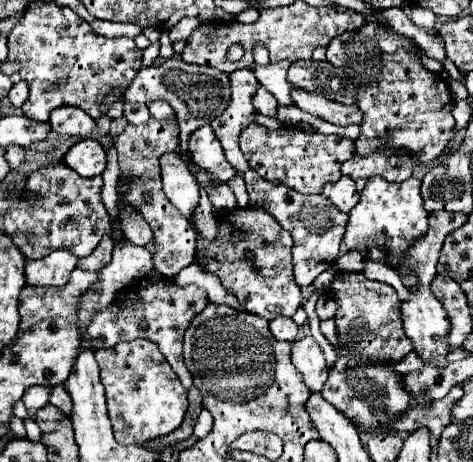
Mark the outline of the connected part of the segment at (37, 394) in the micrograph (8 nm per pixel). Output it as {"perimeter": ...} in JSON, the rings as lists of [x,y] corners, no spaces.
{"perimeter":[[[46,385],[28,387],[28,391],[24,393],[24,399],[22,399],[22,401],[24,401],[26,409],[28,409],[28,417],[30,417],[30,419],[34,419],[36,411],[48,403],[48,399],[50,399],[50,395],[52,395],[52,389],[54,389],[54,387],[46,387]]]}

